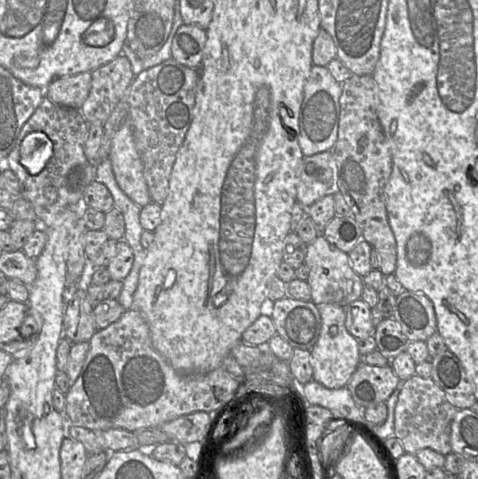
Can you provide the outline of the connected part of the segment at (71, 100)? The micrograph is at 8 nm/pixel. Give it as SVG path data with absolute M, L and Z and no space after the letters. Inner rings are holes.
M91 72L55 79L45 89L45 98L64 107L79 109L88 98L91 82Z

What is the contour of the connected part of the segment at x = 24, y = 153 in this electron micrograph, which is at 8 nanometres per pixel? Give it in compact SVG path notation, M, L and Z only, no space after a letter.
M40 131L28 134L19 149L21 164L33 175L42 171L53 153L51 140Z

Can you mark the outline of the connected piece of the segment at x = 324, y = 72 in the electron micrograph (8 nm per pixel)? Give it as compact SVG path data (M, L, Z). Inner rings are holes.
M312 66L304 85L304 98L300 110L298 142L304 156L332 150L338 137L341 93L342 84L332 77L326 66Z

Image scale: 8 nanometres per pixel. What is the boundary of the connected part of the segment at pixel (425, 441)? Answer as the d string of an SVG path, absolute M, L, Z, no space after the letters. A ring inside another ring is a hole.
M414 374L401 383L394 411L394 436L407 454L415 455L419 450L429 448L446 456L452 452L451 423L457 410L432 378Z

